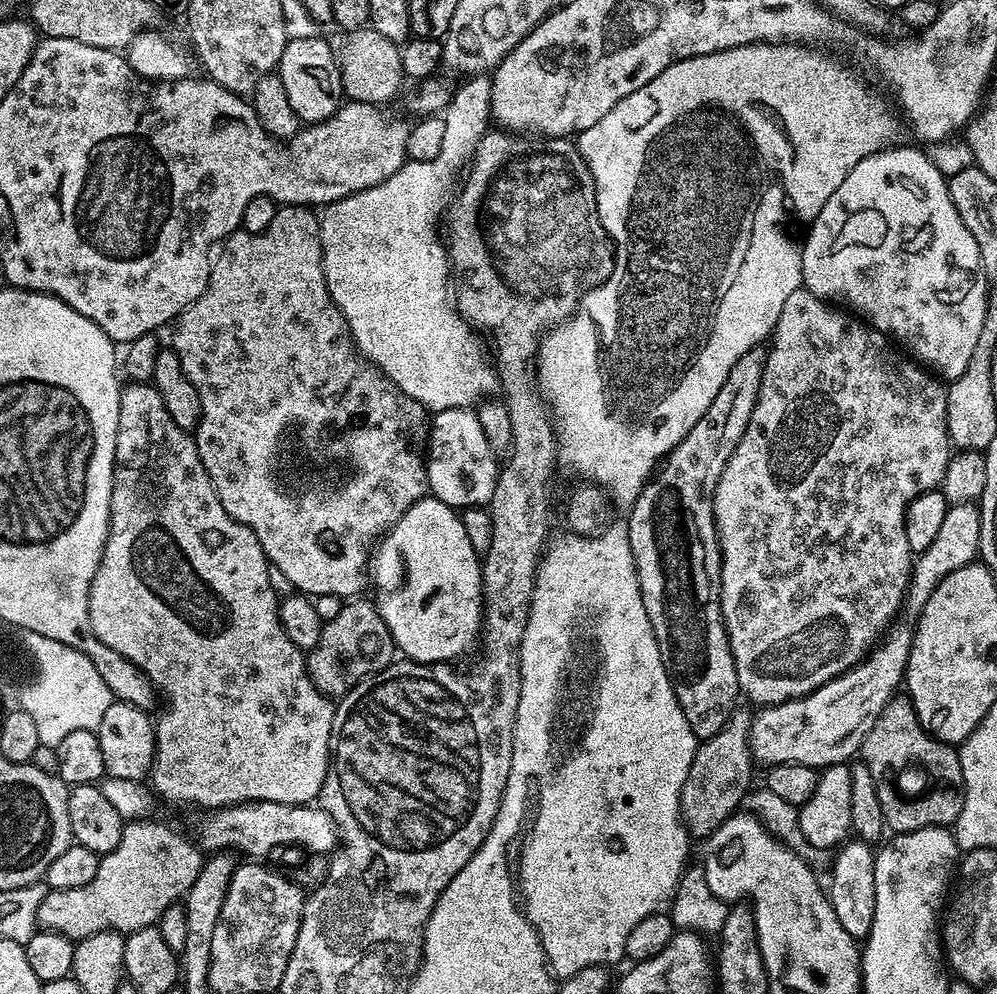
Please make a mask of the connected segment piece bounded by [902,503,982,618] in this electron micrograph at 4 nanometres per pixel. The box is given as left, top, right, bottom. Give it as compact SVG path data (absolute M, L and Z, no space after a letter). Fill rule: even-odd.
M975 503L949 507L946 518L942 518L942 527L938 529L938 538L934 538L932 545L915 557L914 571L911 580L908 581L906 599L902 605L903 615L912 616L911 618L919 617L930 594L942 580L954 570L977 559L980 551L981 519L981 509Z

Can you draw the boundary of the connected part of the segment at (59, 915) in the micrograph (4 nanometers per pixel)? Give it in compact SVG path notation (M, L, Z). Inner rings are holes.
M141 818L125 823L118 846L113 852L105 852L100 856L98 874L94 874L86 886L61 892L45 891L42 906L38 906L37 925L50 932L61 932L73 942L102 930L127 934L139 928L153 927L170 905L187 896L190 886L194 886L194 878L198 878L200 869L206 863L205 857L200 857L201 849L193 841L192 845L178 829L152 819Z

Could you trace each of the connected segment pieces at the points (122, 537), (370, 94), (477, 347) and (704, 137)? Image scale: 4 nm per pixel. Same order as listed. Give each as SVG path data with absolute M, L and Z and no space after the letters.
M128 382L123 385L120 394L120 409L118 410L118 442L116 443L116 469L114 470L114 482L112 483L112 497L110 498L110 522L108 523L108 537L104 543L102 550L102 558L98 562L98 570L92 579L90 586L90 594L88 595L88 621L92 627L92 633L102 641L106 646L110 646L110 650L114 650L118 654L122 654L122 658L126 658L129 662L136 665L140 671L148 676L149 683L156 689L157 693L162 697L168 705L164 709L159 709L160 717L155 717L154 733L156 735L156 757L152 760L152 771L150 773L150 781L152 780L151 791L157 797L161 796L164 800L169 800L172 804L193 804L196 808L208 808L207 810L219 810L222 808L231 808L233 804L250 804L265 800L266 802L278 802L279 804L303 804L311 805L313 801L319 797L324 779L328 773L330 763L330 749L333 747L334 741L332 738L332 719L336 713L333 701L325 696L314 686L312 677L308 675L308 661L305 653L298 646L294 646L294 642L290 642L290 638L286 634L286 630L282 630L280 625L280 600L272 586L270 586L269 575L267 568L269 559L264 555L262 546L258 542L258 538L246 526L242 526L234 518L230 518L230 514L226 514L226 510L222 506L222 502L216 497L216 491L212 489L210 478L206 474L206 470L200 461L200 455L196 449L195 439L185 429L179 428L174 422L174 418L170 418L170 410L166 410L166 402L162 402L162 398L158 394L158 390L151 383L133 383Z
M371 26L357 28L351 31L344 49L339 49L338 63L340 66L340 81L344 87L344 95L349 101L358 104L375 104L384 106L387 100L392 100L400 92L400 87L406 84L400 57L401 45L382 38Z
M406 162L399 170L397 170L394 175L390 178L386 178L386 182L382 182L378 186L370 186L366 190L362 190L361 192L355 192L353 196L347 196L346 198L342 198L341 200L335 200L333 204L327 205L323 209L322 215L319 217L320 221L320 245L322 246L322 250L324 251L324 277L326 278L326 282L328 283L328 289L330 290L330 294L334 298L334 302L339 306L341 314L346 318L346 322L348 323L348 329L352 332L352 338L356 341L356 347L360 349L360 354L365 356L370 363L376 365L377 368L380 369L381 372L384 373L385 376L388 377L389 380L392 380L397 384L398 387L401 388L402 391L405 392L407 396L410 398L414 398L417 402L419 402L422 407L431 410L433 413L441 412L442 410L450 410L451 408L472 408L473 406L479 405L481 401L485 399L489 394L495 393L492 391L497 391L498 388L498 377L496 374L496 369L494 367L493 361L490 359L489 353L488 356L484 353L484 348L480 345L481 337L477 335L475 331L470 330L470 326L466 323L465 320L459 314L459 311L454 307L453 301L450 299L450 288L448 292L448 276L450 280L450 260L440 260L440 251L443 250L445 245L442 243L441 237L440 240L436 237L436 224L440 224L442 217L436 212L436 196L432 196L432 208L428 208L428 167L424 163L413 163Z
M787 42L782 44L747 44L741 48L727 48L721 52L711 52L708 56L694 56L690 60L677 60L666 70L662 70L662 74L658 78L654 78L646 86L634 90L634 94L622 98L622 102L618 102L613 106L593 128L587 128L585 132L579 133L578 147L580 153L588 164L590 174L596 183L596 213L600 215L600 224L607 232L609 241L614 245L614 263L607 282L595 285L591 290L585 291L575 317L567 321L566 329L568 328L573 340L564 340L565 329L558 327L552 329L540 341L540 351L534 361L534 371L538 391L544 397L545 404L550 406L551 415L558 425L559 463L563 467L565 464L566 467L573 468L578 475L585 476L588 479L585 481L603 489L610 497L613 505L631 506L636 501L644 485L649 483L650 477L653 475L651 472L655 470L656 463L659 460L661 463L668 453L676 449L678 444L682 442L682 438L686 438L686 434L690 434L690 430L696 425L698 418L702 418L702 414L706 414L710 402L714 402L714 394L718 394L718 390L722 390L722 382L726 382L732 367L750 349L763 345L769 339L778 322L778 314L782 314L782 306L786 306L786 298L790 298L790 294L794 294L794 290L802 287L804 282L802 278L802 254L800 253L802 247L800 241L801 229L811 224L814 218L818 218L822 206L826 206L826 202L830 202L830 194L834 194L834 190L838 190L838 186L842 186L842 182L846 182L846 174L850 174L850 170L854 170L854 166L858 166L858 162L862 158L889 147L895 141L892 139L896 136L896 124L892 121L892 112L884 105L883 98L875 96L854 73L839 68L830 57L823 56L820 52L823 51L812 46L801 46Z

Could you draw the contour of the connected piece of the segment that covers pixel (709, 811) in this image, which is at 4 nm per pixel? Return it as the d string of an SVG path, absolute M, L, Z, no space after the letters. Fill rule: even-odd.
M738 708L727 720L726 726L714 736L697 745L690 766L690 774L680 791L680 811L685 827L693 836L707 838L728 820L743 803L752 778L752 749L749 746L749 730L752 728L751 711Z

